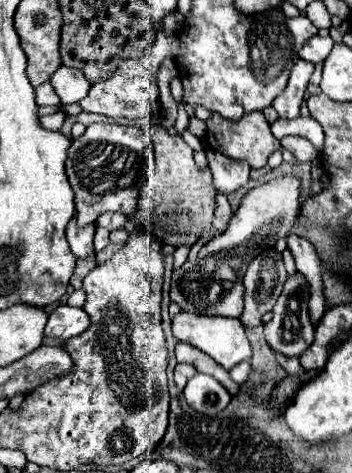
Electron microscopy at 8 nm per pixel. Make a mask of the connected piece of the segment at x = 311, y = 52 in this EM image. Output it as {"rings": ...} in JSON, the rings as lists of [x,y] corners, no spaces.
{"rings":[[[311,37],[309,41],[305,41],[305,45],[299,51],[299,57],[311,63],[321,63],[327,59],[329,51],[333,49],[333,41],[331,37]]]}

